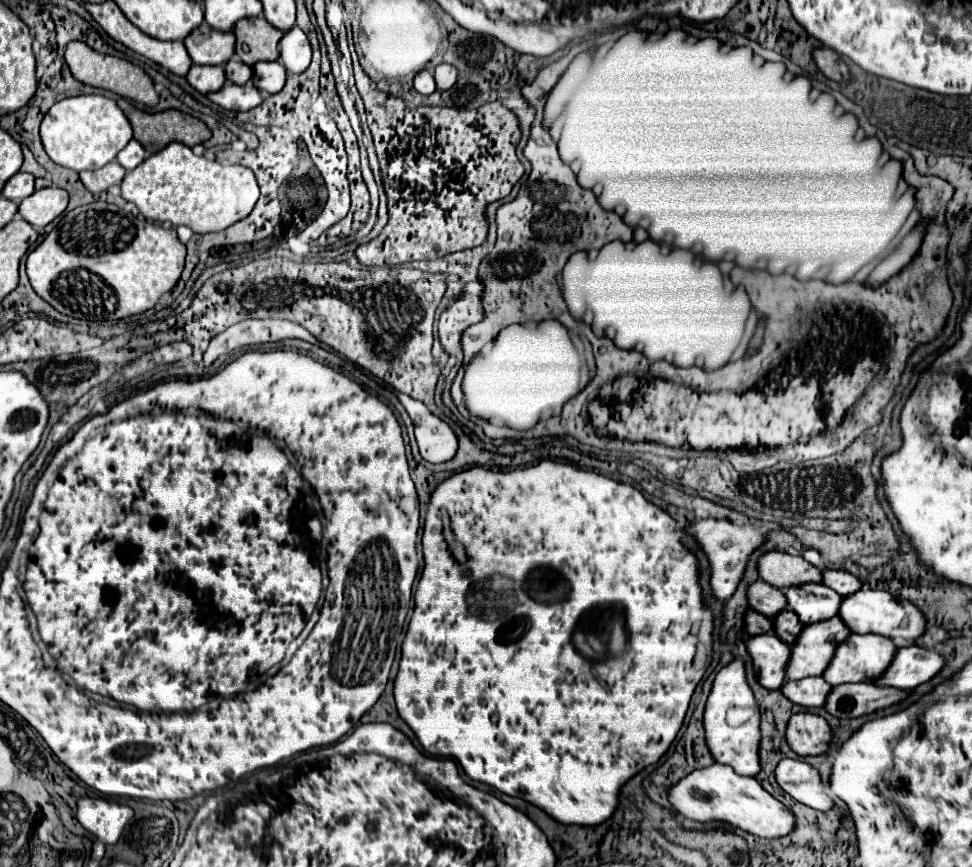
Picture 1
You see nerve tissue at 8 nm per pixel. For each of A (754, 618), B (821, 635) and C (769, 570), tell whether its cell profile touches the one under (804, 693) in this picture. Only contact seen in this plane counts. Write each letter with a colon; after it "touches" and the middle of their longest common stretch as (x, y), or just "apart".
A: apart
B: touches (805, 678)
C: apart

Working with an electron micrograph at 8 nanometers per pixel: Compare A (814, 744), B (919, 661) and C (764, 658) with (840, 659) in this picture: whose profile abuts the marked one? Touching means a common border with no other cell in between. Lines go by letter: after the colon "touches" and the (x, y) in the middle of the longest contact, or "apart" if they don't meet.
A: apart
B: touches (888, 666)
C: apart

